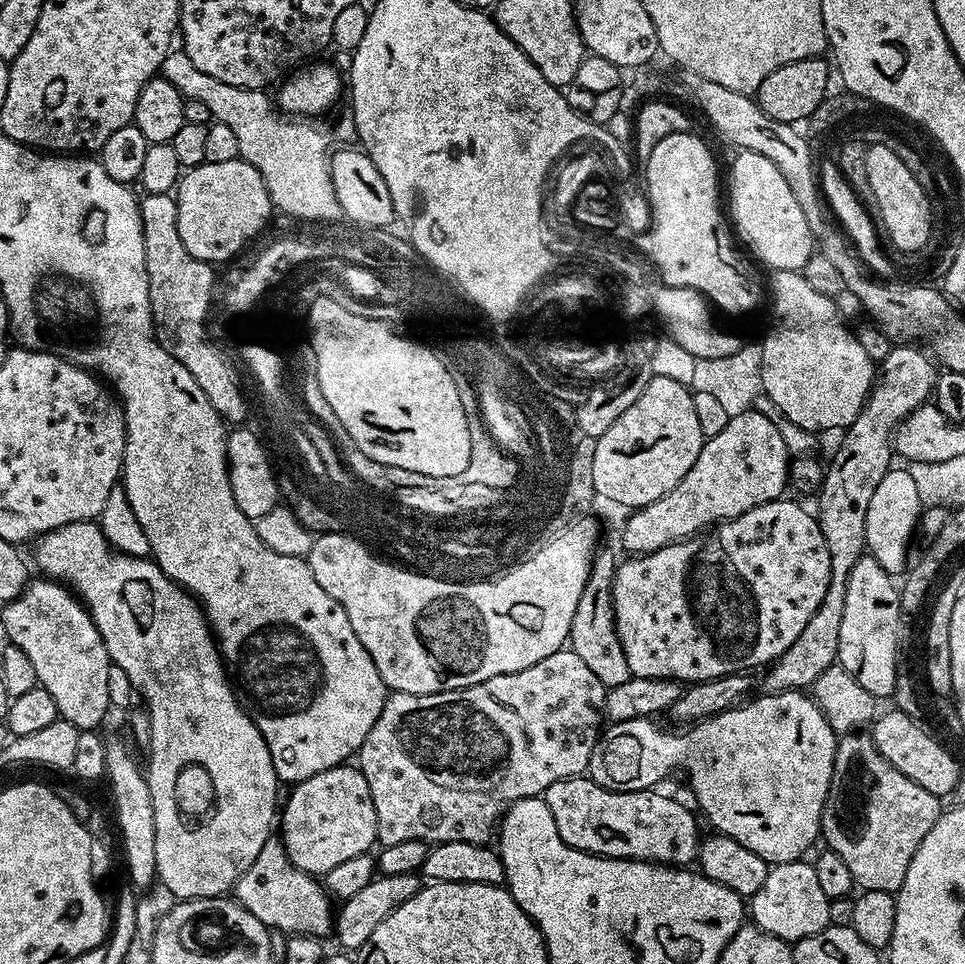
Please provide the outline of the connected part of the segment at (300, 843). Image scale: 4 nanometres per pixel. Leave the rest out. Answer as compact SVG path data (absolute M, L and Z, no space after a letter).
M341 766L322 770L322 774L306 778L289 792L292 793L285 804L283 801L282 811L278 816L278 839L284 845L290 862L294 862L298 870L323 878L330 870L334 870L334 866L347 862L350 858L358 858L358 854L368 852L371 844L377 843L374 798L370 798L370 786L366 786L366 778L361 774L359 767Z

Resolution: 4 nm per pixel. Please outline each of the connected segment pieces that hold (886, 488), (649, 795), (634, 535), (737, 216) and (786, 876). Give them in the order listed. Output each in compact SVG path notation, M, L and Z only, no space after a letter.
M889 467L886 478L878 482L878 490L874 490L874 498L870 498L870 510L866 510L867 551L889 574L903 573L909 567L908 547L912 544L912 535L917 535L922 511L915 475L908 473L907 467L896 467Z
M581 774L571 776L569 780L559 780L550 785L542 794L542 799L546 802L546 806L550 806L550 814L554 818L554 826L558 826L558 834L562 838L562 842L566 842L572 848L577 848L583 852L588 852L592 856L609 856L615 860L650 860L657 864L667 864L669 866L688 866L697 859L698 849L702 839L702 832L696 829L696 820L692 817L692 812L684 804L679 804L672 796L663 796L662 793L656 792L660 790L645 790L642 792L615 792L609 788L603 788L588 779L587 775Z
M749 410L731 417L726 422L726 430L722 434L714 434L705 439L702 450L690 466L686 478L670 490L658 502L650 502L644 508L635 509L632 516L624 524L624 548L628 554L653 552L677 540L687 540L709 526L715 526L725 520L732 520L738 514L750 510L754 506L762 506L771 500L779 500L785 495L784 487L789 487L788 465L790 454L786 450L786 442L782 442L782 434L774 427L774 422L755 410Z
M743 150L735 155L728 172L726 204L732 207L739 243L745 249L748 247L768 270L800 272L812 256L814 241L806 214L802 214L802 206L798 206L798 198L794 198L794 190L790 190L786 178L782 178L782 170L778 170L770 158Z
M804 858L771 865L766 874L766 882L762 882L762 890L750 898L751 923L780 940L795 942L810 938L810 934L818 934L829 927L829 918L830 906L826 894L822 894L812 865Z

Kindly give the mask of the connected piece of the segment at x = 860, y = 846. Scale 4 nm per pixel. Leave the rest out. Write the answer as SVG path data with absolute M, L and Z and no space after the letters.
M867 731L841 735L836 741L830 790L822 810L820 831L827 847L846 862L852 883L865 892L899 892L922 838L942 815L941 797L906 778L874 746Z

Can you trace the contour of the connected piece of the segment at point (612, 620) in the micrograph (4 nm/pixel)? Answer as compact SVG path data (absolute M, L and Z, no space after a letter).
M604 550L597 551L592 557L592 569L582 596L578 598L578 610L574 610L574 622L568 635L570 651L586 662L586 667L594 674L594 678L598 678L598 682L604 684L605 689L622 686L622 682L633 676L626 662L626 652L622 650L622 642L616 633L616 616L612 613L612 580L616 576L617 567L618 560Z

